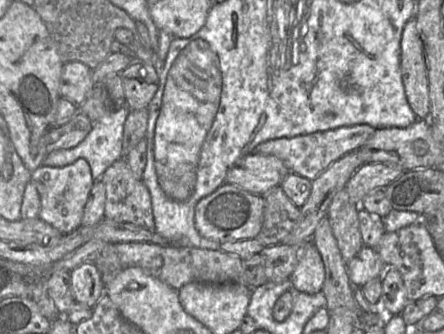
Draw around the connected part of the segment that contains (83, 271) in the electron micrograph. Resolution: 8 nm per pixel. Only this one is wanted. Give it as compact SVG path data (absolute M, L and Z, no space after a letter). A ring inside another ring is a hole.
M95 263L81 264L70 271L70 276L74 301L82 306L94 308L105 293L105 286Z

